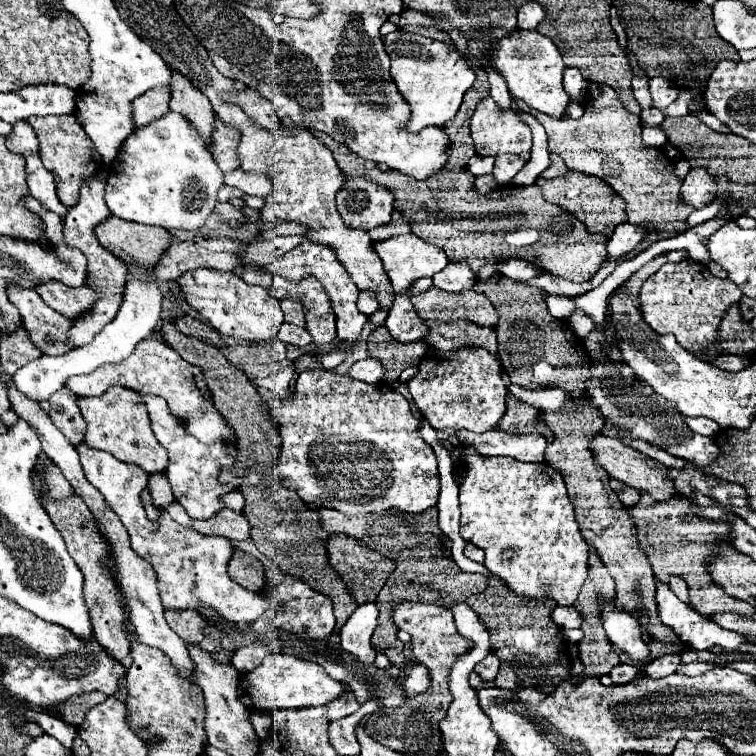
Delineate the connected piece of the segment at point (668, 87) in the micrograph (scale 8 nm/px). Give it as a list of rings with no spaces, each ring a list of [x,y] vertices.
[[[653,77],[651,79],[651,99],[653,99],[653,107],[665,109],[677,99],[677,87],[663,77]]]

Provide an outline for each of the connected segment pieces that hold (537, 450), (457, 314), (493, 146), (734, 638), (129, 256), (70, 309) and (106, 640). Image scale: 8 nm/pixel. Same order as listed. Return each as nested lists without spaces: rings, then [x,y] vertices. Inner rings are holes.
[[[499,429],[487,433],[459,431],[457,439],[467,441],[481,455],[505,455],[523,463],[543,463],[547,443],[543,435],[507,435]]]
[[[431,287],[425,293],[413,297],[413,305],[423,319],[435,321],[457,321],[467,319],[479,327],[497,327],[499,315],[483,293],[465,289],[461,293],[447,293]]]
[[[485,97],[473,117],[471,117],[471,137],[475,143],[475,151],[481,157],[497,157],[501,153],[529,153],[531,151],[531,129],[523,123],[517,109],[501,109],[491,97]],[[493,121],[493,123],[487,123]]]
[[[657,581],[655,601],[657,601],[657,611],[659,611],[659,619],[661,619],[661,623],[663,623],[665,627],[673,629],[673,631],[679,635],[679,639],[681,639],[685,645],[693,647],[693,649],[703,651],[703,649],[709,649],[709,647],[713,647],[713,645],[721,645],[721,647],[733,651],[735,647],[739,647],[741,643],[747,641],[747,639],[741,637],[739,633],[733,633],[733,631],[721,629],[717,623],[711,623],[707,617],[703,617],[701,613],[697,613],[691,605],[683,603],[683,601],[681,601],[681,599],[679,599],[671,589],[669,589],[667,583]]]
[[[111,215],[103,223],[99,223],[93,233],[95,233],[97,241],[101,243],[101,247],[105,247],[107,251],[111,251],[115,257],[119,257],[121,261],[125,261],[127,265],[145,269],[147,273],[153,271],[153,267],[159,263],[159,259],[163,257],[163,253],[169,249],[169,241],[171,241],[171,235],[163,227],[141,225],[141,223],[135,223],[135,221],[119,219],[115,215]]]
[[[49,283],[49,287],[39,287],[37,293],[51,309],[55,309],[57,313],[65,315],[71,321],[79,319],[97,303],[97,295],[89,287],[71,289],[71,287],[61,287],[61,283]]]
[[[43,495],[41,503],[43,503],[43,509],[49,513],[57,531],[63,535],[69,555],[73,557],[73,561],[77,563],[77,567],[83,573],[83,579],[85,579],[83,597],[89,607],[89,619],[91,619],[95,639],[109,651],[109,655],[113,655],[117,661],[125,663],[127,655],[129,655],[129,647],[131,647],[131,639],[129,639],[127,627],[125,627],[125,621],[127,621],[125,605],[121,601],[121,593],[119,593],[117,581],[113,579],[113,573],[109,573],[109,569],[103,567],[103,559],[109,553],[109,547],[105,547],[107,543],[99,535],[93,515],[89,515],[89,509],[85,507],[85,503],[79,495],[71,495],[65,499],[51,499],[49,495]]]

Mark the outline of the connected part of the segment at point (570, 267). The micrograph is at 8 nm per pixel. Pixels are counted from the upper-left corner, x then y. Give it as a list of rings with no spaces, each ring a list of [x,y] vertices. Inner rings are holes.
[[[317,131],[313,135],[321,143],[325,143],[325,147],[333,153],[333,157],[335,157],[335,161],[337,161],[337,165],[345,177],[359,175],[359,177],[373,179],[381,185],[387,185],[387,189],[395,197],[395,209],[401,211],[405,215],[405,219],[411,223],[411,231],[417,237],[429,241],[431,245],[443,249],[447,253],[449,261],[469,263],[475,273],[487,263],[501,263],[501,261],[511,259],[511,255],[513,255],[517,259],[525,259],[525,261],[533,263],[535,267],[539,267],[547,273],[553,273],[553,275],[563,277],[563,279],[573,281],[573,283],[581,283],[581,281],[589,279],[595,273],[595,269],[605,261],[607,237],[603,237],[599,233],[589,233],[577,217],[573,217],[571,213],[545,201],[541,195],[541,189],[537,185],[529,185],[529,187],[503,185],[503,187],[497,187],[495,191],[491,191],[487,195],[477,195],[471,191],[475,187],[475,183],[471,181],[471,173],[465,169],[463,171],[447,171],[445,169],[445,171],[441,171],[441,175],[435,175],[433,179],[427,179],[425,183],[417,183],[415,179],[401,175],[401,171],[393,171],[393,169],[381,171],[373,161],[361,159],[359,155],[351,153],[349,147],[345,147],[343,143],[337,143],[335,139],[331,139],[329,135],[325,135],[321,131]]]

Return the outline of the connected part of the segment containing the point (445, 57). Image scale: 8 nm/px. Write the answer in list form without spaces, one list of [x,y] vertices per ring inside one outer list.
[[[401,29],[389,33],[383,41],[391,57],[393,81],[411,105],[409,131],[417,133],[427,125],[441,127],[449,119],[453,119],[459,111],[465,91],[475,83],[475,71],[471,67],[471,61],[465,55],[461,55],[455,47],[445,47],[445,43],[441,41]]]

